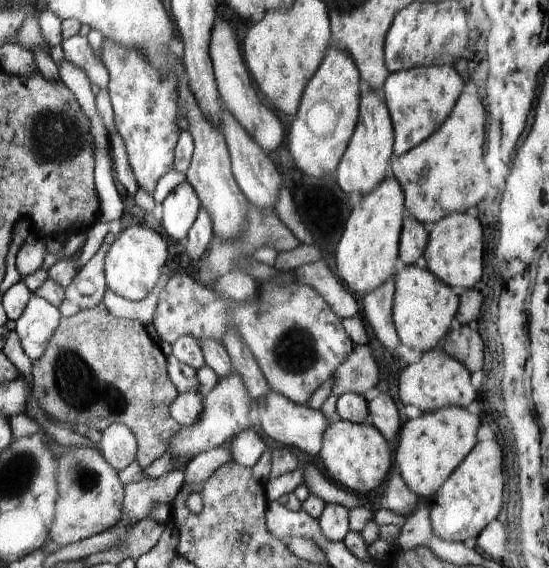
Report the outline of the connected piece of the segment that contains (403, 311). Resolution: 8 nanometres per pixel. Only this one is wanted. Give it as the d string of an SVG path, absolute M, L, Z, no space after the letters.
M401 265L395 273L395 296L393 299L393 324L399 340L406 347L411 347L420 353L437 349L449 330L455 325L455 315L458 311L459 297L452 292L452 288L437 278L430 270L412 265Z

